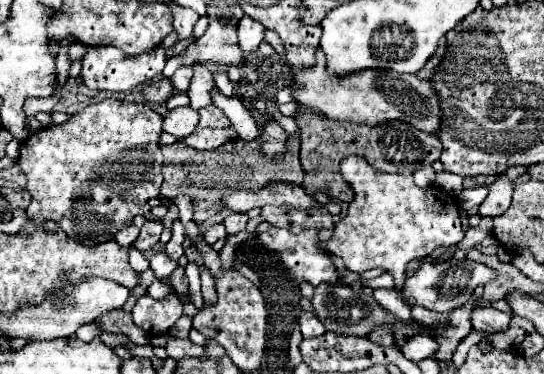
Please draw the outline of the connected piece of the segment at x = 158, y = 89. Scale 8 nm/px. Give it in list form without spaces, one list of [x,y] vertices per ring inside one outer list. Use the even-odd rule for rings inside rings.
[[[168,79],[148,83],[148,85],[142,89],[144,99],[150,101],[150,103],[164,103],[172,93],[174,93],[174,85],[172,85]]]

